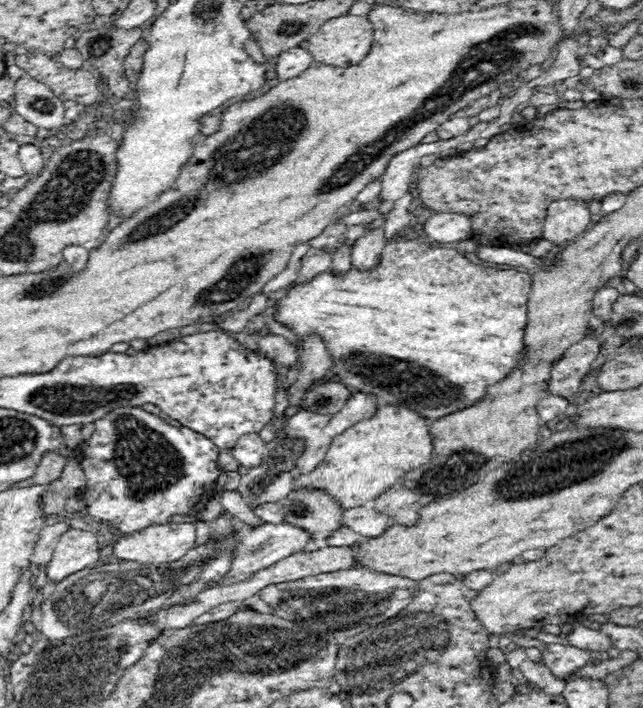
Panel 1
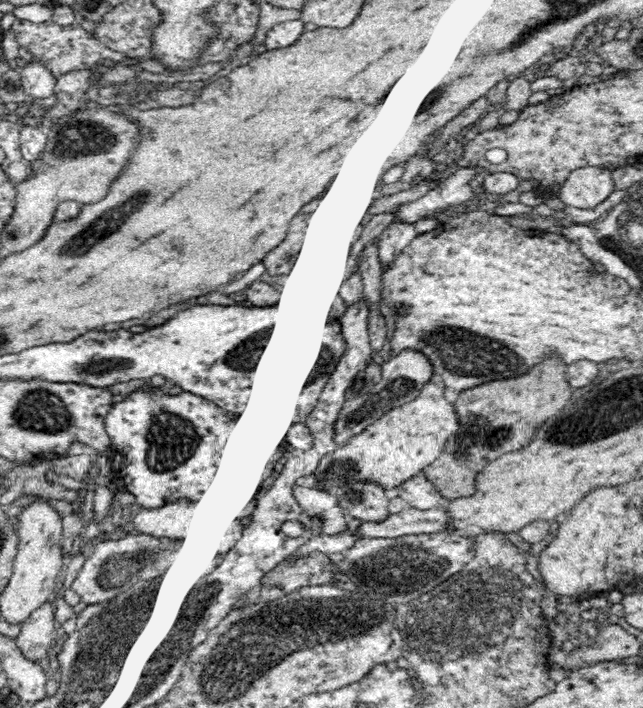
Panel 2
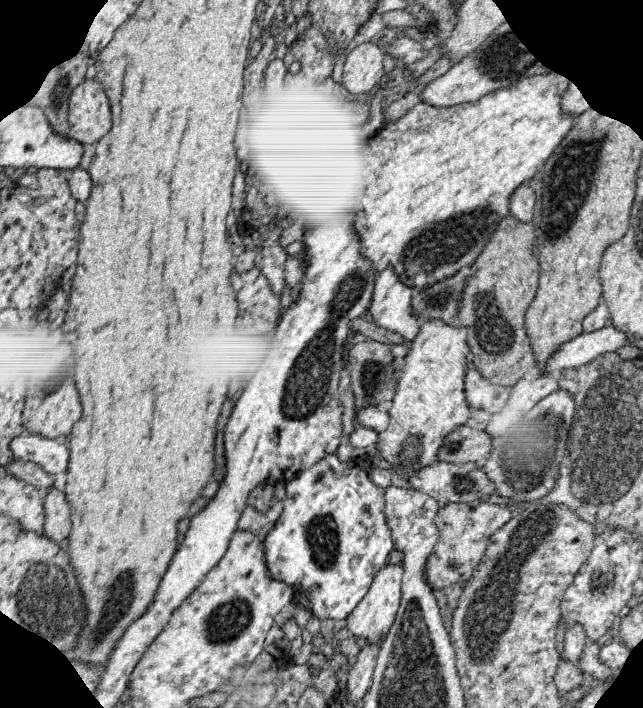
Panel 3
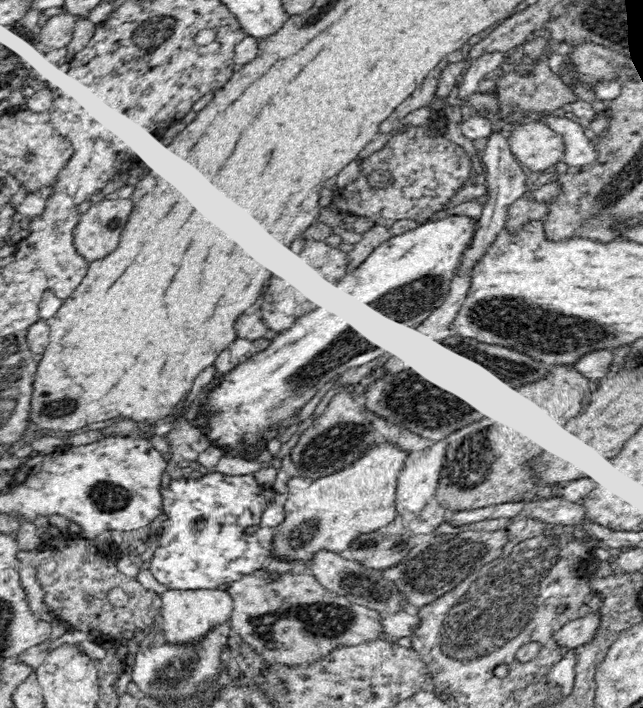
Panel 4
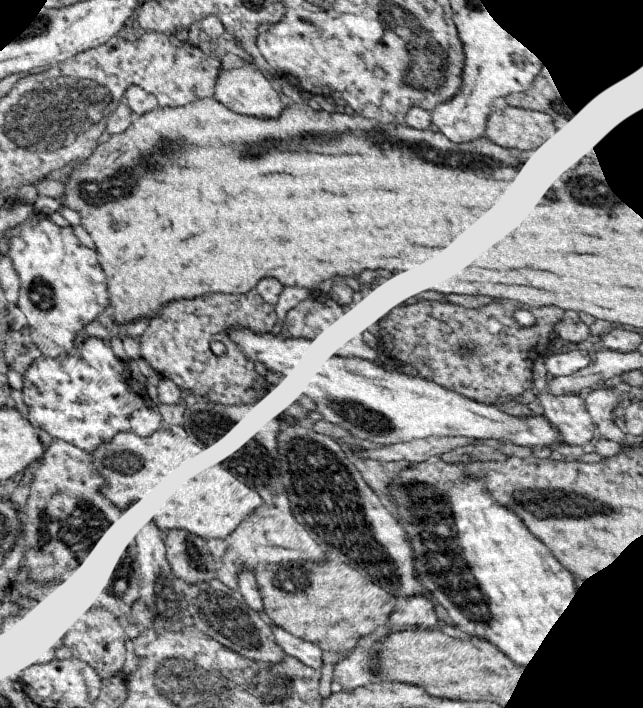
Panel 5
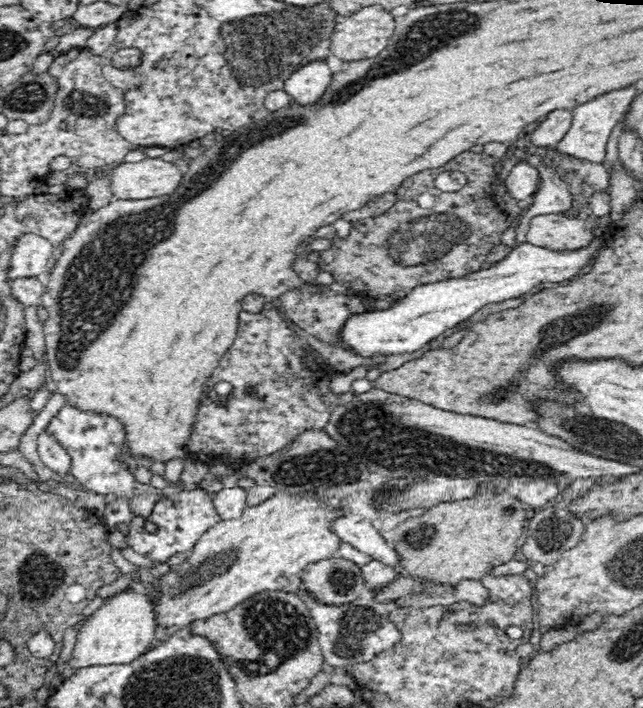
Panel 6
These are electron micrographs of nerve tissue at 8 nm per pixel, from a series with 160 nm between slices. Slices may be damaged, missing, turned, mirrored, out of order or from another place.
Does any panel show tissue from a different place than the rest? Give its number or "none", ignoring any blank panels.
none

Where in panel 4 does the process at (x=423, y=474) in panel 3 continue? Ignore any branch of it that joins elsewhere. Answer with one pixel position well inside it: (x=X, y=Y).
(x=343, y=576)

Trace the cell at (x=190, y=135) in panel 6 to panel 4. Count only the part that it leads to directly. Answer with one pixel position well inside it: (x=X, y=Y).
(x=135, y=79)

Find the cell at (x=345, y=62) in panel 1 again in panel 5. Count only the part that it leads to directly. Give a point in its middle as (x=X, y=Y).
(x=516, y=129)

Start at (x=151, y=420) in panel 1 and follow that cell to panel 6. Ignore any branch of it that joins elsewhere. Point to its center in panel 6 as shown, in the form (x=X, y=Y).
(x=178, y=520)

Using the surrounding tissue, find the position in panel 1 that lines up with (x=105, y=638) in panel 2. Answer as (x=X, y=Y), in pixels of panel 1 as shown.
(x=68, y=661)

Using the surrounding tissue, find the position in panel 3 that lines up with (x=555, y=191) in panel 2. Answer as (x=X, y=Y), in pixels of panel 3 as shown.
(x=348, y=88)

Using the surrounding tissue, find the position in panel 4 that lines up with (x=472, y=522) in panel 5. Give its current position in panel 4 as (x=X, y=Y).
(x=560, y=285)

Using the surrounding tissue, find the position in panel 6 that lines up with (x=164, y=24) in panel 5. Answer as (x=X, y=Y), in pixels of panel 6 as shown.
(x=12, y=180)

